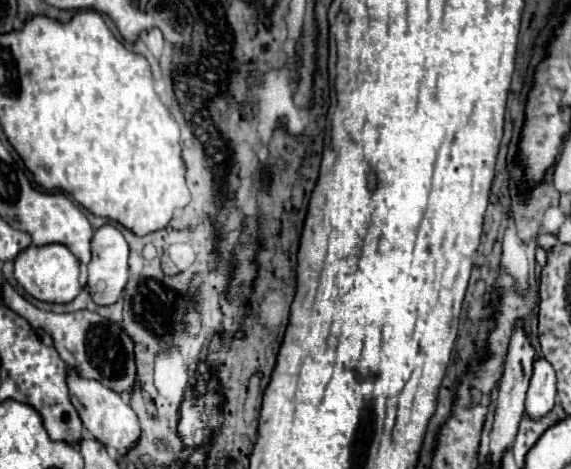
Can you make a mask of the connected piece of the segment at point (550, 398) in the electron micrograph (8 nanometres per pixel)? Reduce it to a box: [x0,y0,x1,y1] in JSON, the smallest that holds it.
[525,359,555,421]

